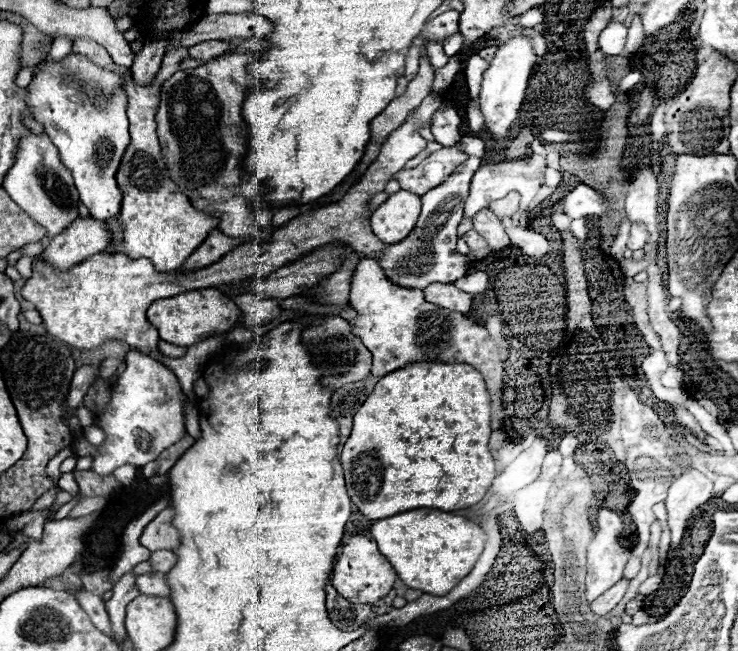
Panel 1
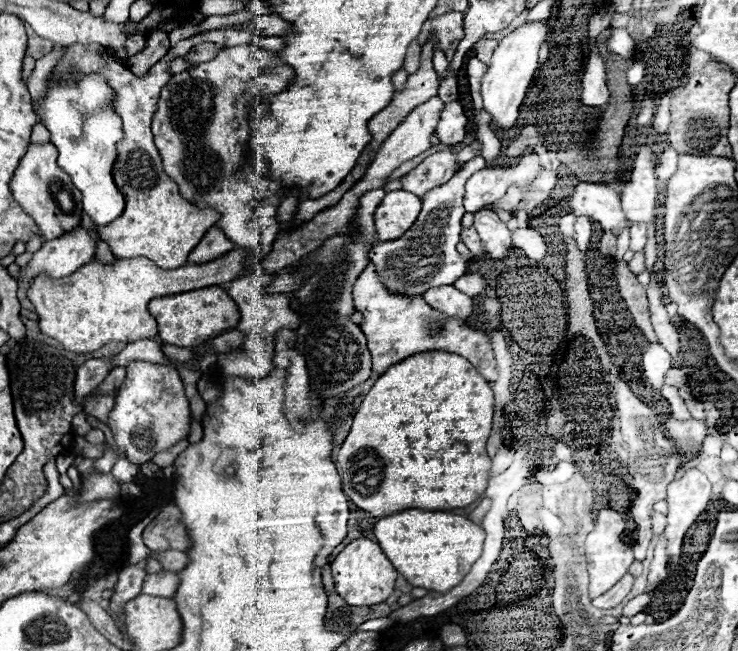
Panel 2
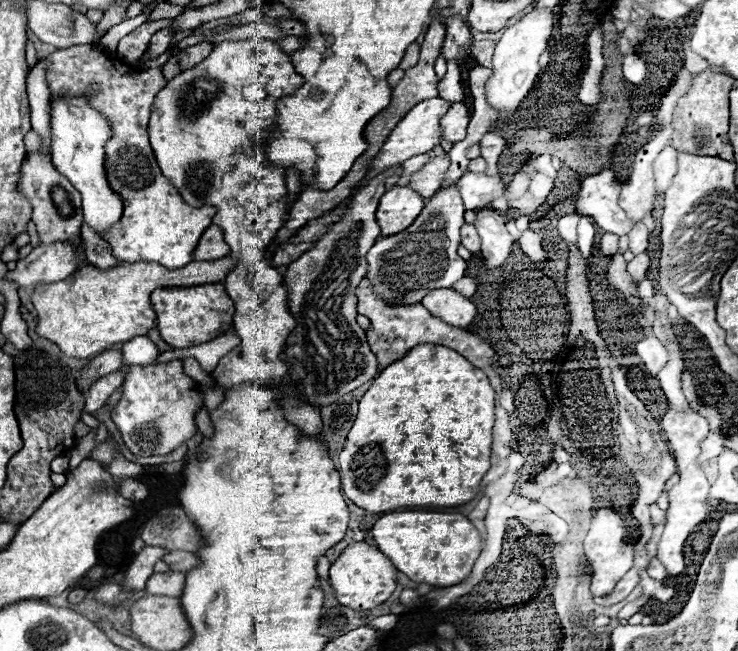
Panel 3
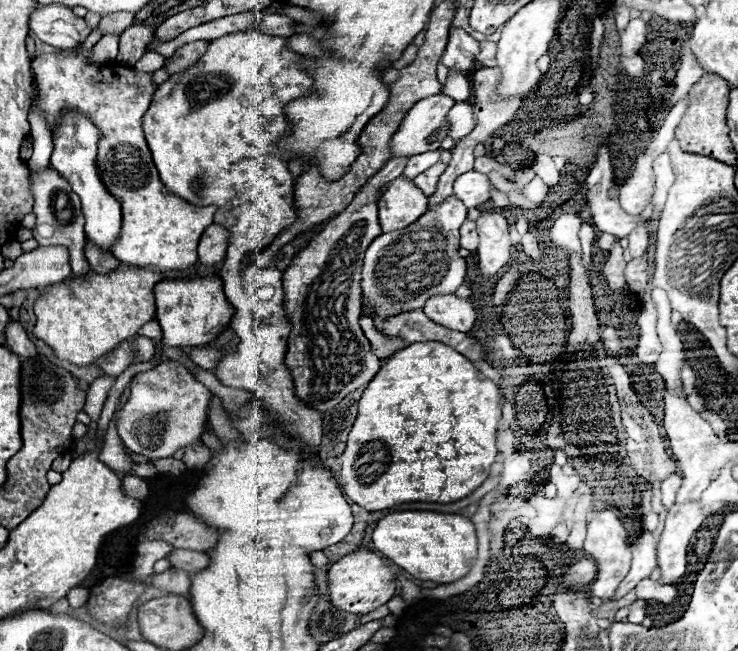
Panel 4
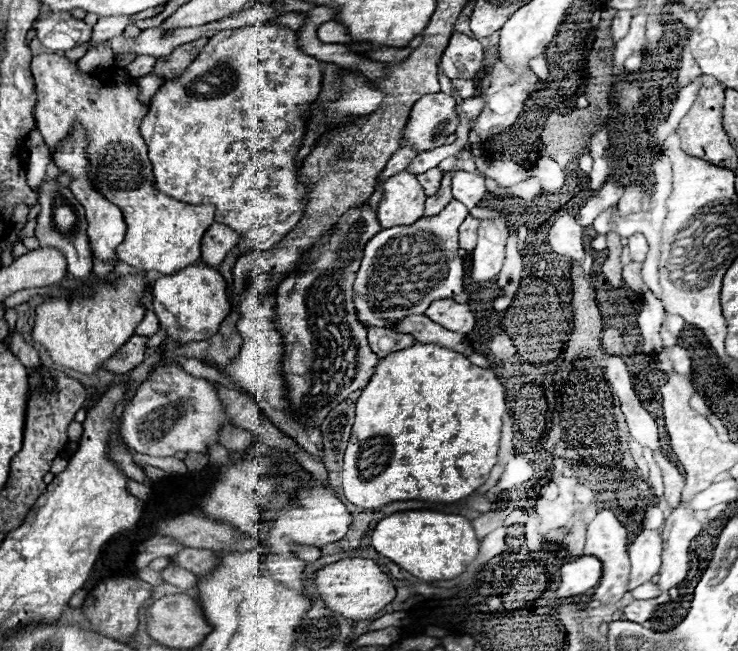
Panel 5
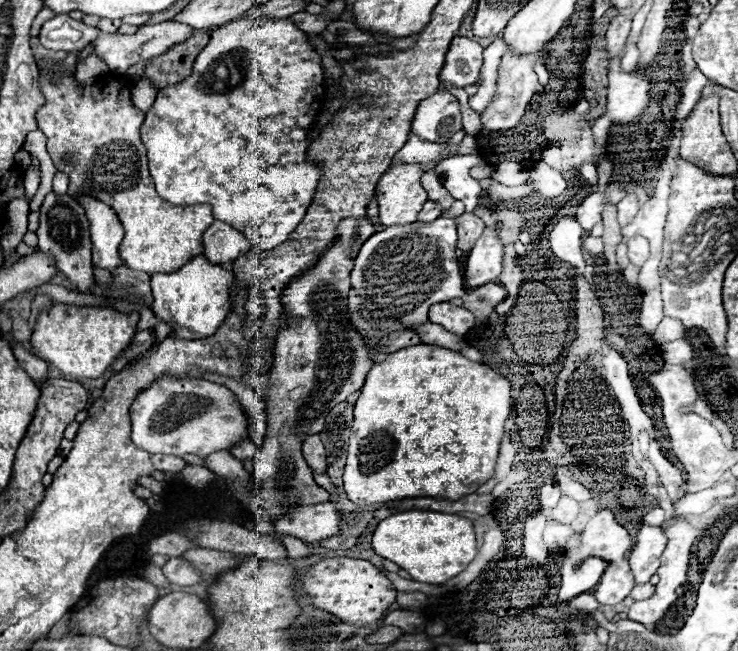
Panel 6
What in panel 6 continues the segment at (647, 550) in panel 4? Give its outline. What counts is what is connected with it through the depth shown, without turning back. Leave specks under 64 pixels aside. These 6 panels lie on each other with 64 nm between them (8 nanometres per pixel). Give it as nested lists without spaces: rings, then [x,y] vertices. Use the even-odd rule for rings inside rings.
[[[642,526],[638,540],[630,552],[630,566],[636,584],[646,584],[660,566],[660,556],[666,548],[664,530],[658,526]]]

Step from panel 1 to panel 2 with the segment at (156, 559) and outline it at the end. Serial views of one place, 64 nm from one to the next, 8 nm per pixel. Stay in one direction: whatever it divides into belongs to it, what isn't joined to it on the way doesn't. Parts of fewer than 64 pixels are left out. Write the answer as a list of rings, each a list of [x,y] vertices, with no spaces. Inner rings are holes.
[[[164,550],[164,552],[158,552],[158,562],[162,564],[164,570],[178,572],[188,564],[188,556],[178,550]]]

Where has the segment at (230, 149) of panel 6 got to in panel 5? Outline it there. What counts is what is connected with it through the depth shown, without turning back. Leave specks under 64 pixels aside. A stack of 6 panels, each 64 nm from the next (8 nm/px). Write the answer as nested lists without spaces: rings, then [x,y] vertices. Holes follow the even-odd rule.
[[[258,24],[258,26],[238,28],[238,30],[224,30],[224,32],[212,36],[208,40],[202,54],[182,72],[182,76],[178,76],[178,78],[174,78],[170,82],[164,82],[158,88],[158,92],[152,96],[150,112],[142,120],[140,134],[144,136],[144,140],[148,144],[148,156],[150,156],[150,162],[154,166],[154,176],[156,176],[158,190],[172,196],[174,200],[180,200],[180,202],[186,202],[186,204],[214,204],[216,206],[216,222],[226,224],[226,226],[230,226],[232,230],[238,232],[238,236],[240,236],[238,248],[234,248],[228,254],[228,258],[218,266],[218,272],[226,278],[228,296],[232,300],[234,300],[232,270],[234,270],[236,260],[246,252],[272,248],[276,242],[280,242],[288,234],[288,230],[292,230],[296,226],[296,222],[304,214],[306,186],[298,180],[298,168],[294,166],[294,156],[296,156],[296,152],[300,150],[300,144],[302,144],[302,130],[304,130],[304,118],[302,116],[306,112],[306,106],[316,102],[316,98],[320,94],[320,88],[322,88],[320,62],[314,56],[308,56],[300,48],[296,48],[296,32],[292,32],[288,28],[278,28],[276,24]]]

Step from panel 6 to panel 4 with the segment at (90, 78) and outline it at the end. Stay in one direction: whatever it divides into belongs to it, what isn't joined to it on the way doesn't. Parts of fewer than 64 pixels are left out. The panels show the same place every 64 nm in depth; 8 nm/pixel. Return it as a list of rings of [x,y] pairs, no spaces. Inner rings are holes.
[[[106,34],[100,38],[100,42],[92,48],[92,62],[114,62],[118,54],[118,38],[120,34]]]

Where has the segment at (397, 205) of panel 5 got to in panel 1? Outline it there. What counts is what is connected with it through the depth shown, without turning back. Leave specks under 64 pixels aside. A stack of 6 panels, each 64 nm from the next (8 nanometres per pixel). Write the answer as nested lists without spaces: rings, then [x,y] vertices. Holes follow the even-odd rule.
[[[408,190],[392,194],[372,214],[372,232],[386,244],[394,244],[416,226],[420,214],[420,196]]]

